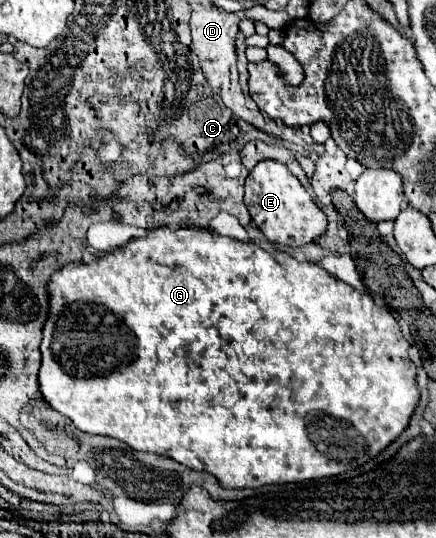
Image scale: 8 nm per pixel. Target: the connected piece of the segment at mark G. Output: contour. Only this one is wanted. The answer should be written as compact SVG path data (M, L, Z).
M158 228L128 246L108 252L90 264L68 264L60 268L48 284L50 318L42 338L40 390L46 402L68 416L74 426L88 434L112 436L140 452L168 456L192 470L208 472L218 478L222 488L260 488L264 484L306 482L338 476L376 458L406 428L420 402L416 386L416 366L408 356L410 342L402 336L396 318L388 308L378 306L368 292L360 292L324 272L318 264L298 262L278 252L270 254L254 242L238 242L210 230Z

